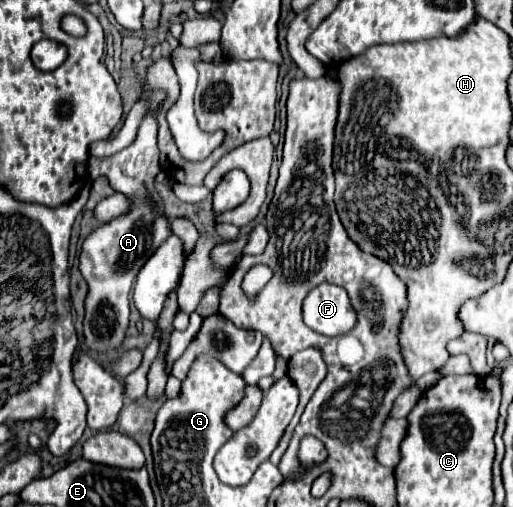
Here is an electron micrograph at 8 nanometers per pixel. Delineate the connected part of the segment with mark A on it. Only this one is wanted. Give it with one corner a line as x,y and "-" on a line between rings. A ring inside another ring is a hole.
149,114
143,122
141,122
141,128
139,128
139,134
137,134
137,140
129,146
129,148
125,148
125,150
121,150
121,152
117,152
117,154
113,154
113,156
109,156
109,158
96,158
90,157
88,160
88,174
91,180
95,180
100,176
107,176
109,180
109,184
111,184
111,188
115,190
115,192
121,192
127,200
129,200
129,210
125,212
125,214
121,214
121,216
117,216
117,218
111,218
109,222
105,222
103,226
99,226
97,230
93,230
85,240
83,240
83,246
81,246
81,254
79,254
79,270
81,270
81,274
83,274
83,278
85,278
85,282
87,282
87,286
89,286
89,290
105,290
105,292
97,292
97,294
93,294
91,298
87,296
85,298
85,320
83,320
83,336
85,336
85,346
89,348
89,350
95,350
95,352
99,352
99,354
107,354
109,350
117,350
117,348
121,348
121,344
123,344
123,340
125,340
125,336
127,336
127,326
129,326
129,292
131,292
131,288
133,288
133,282
135,282
135,278
137,278
137,274
139,274
139,270
141,270
141,266
149,260
149,256
161,246
161,242
165,240
165,238
169,238
171,236
171,226
169,226
169,220
167,220
167,216
165,216
165,212
163,212
163,208
157,208
155,206
155,200
153,200
153,196
157,196
157,188
155,188
155,176
159,174
159,170
161,170
161,166
159,166
159,148
157,148
157,122
155,122
155,116
153,114

